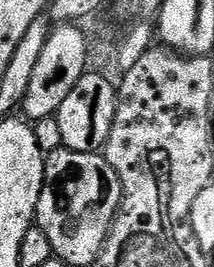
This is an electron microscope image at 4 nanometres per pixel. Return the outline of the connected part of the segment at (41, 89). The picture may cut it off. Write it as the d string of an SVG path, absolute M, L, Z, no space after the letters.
M56 25L49 30L46 46L38 57L38 66L30 77L30 89L26 89L22 104L23 118L29 121L53 118L62 101L66 101L70 89L74 89L74 85L78 85L80 78L89 70L90 42L78 28L76 25Z

